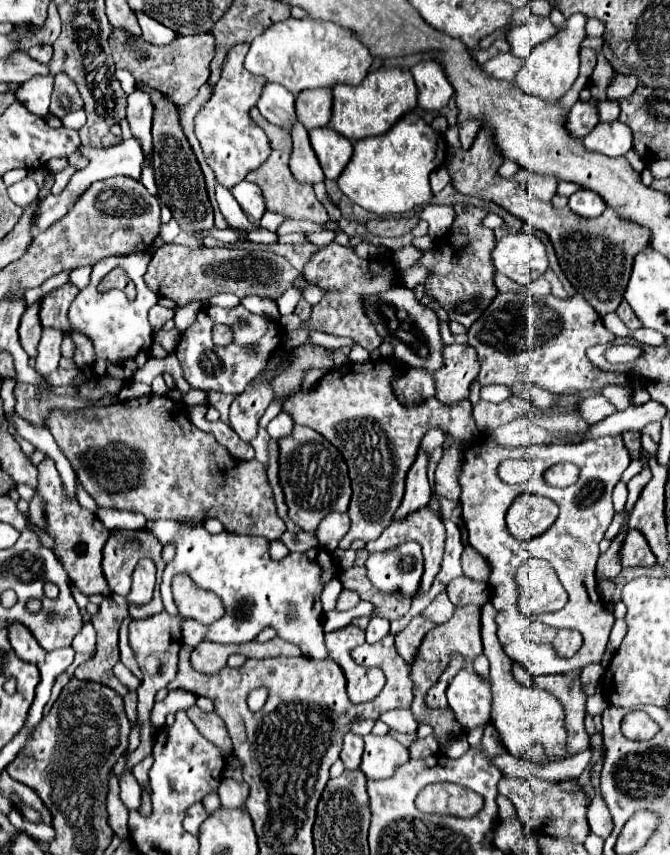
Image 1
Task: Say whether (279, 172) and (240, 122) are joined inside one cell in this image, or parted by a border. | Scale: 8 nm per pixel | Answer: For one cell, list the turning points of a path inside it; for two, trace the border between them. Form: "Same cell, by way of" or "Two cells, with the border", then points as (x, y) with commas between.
Two cells, with the border (245, 180), (245, 177), (259, 167), (261, 163), (264, 163), (271, 154), (270, 141), (267, 134), (250, 116), (253, 107), (257, 106)

